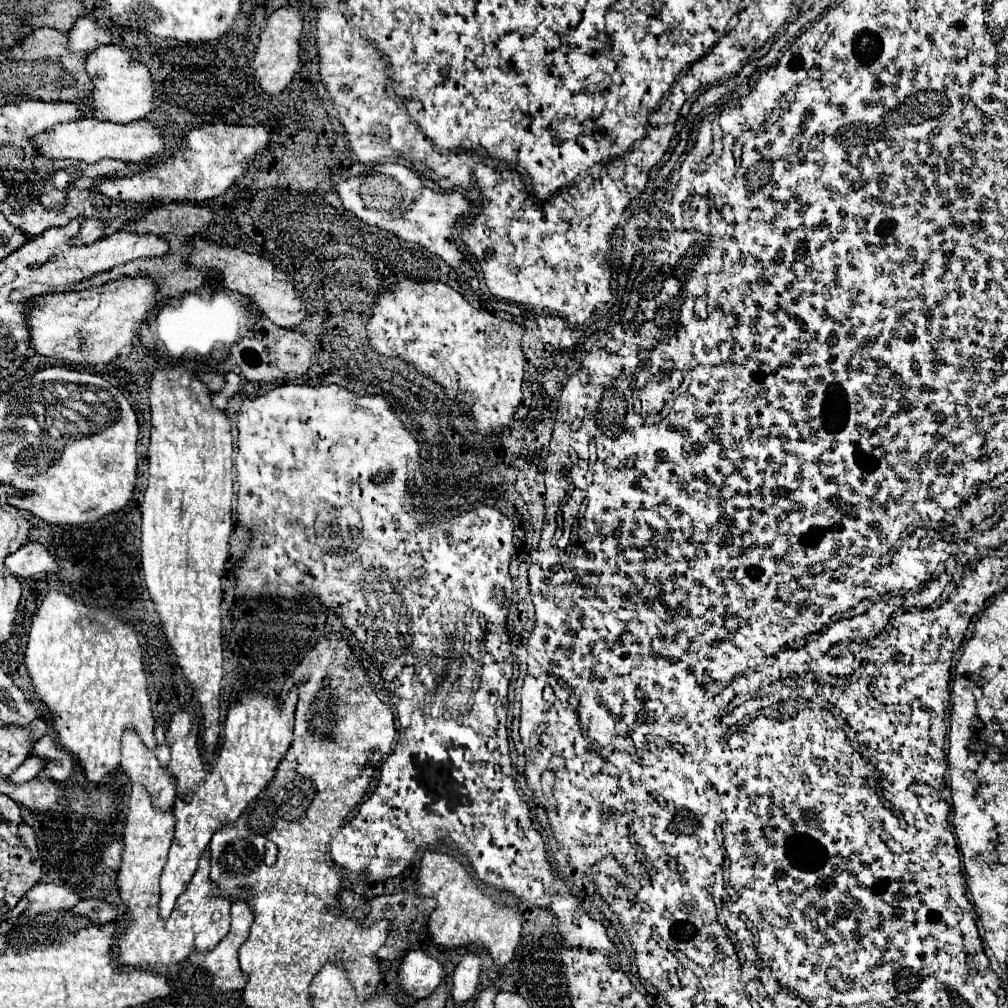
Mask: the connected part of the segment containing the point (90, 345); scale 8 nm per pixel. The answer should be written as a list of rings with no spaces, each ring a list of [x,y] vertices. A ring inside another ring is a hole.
[[[137,275],[107,281],[93,291],[48,293],[33,297],[29,308],[33,351],[69,363],[109,365],[119,357],[123,347],[135,343],[139,327],[157,307],[157,293],[159,287],[151,277]]]

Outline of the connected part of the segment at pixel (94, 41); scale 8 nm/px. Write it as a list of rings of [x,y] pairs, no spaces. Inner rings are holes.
[[[87,15],[75,23],[75,27],[69,31],[69,45],[71,51],[81,51],[89,53],[95,51],[97,47],[111,45],[111,35],[97,25],[97,19]]]

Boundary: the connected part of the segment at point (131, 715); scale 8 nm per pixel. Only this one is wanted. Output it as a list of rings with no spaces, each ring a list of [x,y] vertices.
[[[49,589],[33,619],[25,665],[37,695],[49,705],[53,727],[57,731],[57,743],[75,755],[89,781],[99,781],[119,765],[121,735],[125,729],[137,729],[149,749],[157,747],[153,733],[155,717],[147,689],[147,673],[143,669],[141,645],[133,627],[123,623],[113,611],[105,607],[87,607],[59,589]]]

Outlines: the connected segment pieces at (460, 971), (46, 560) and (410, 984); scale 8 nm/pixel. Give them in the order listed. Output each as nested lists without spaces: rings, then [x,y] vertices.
[[[467,953],[455,969],[453,975],[453,999],[455,1003],[463,1003],[475,995],[481,973],[481,955]]]
[[[29,541],[19,551],[5,559],[5,569],[21,579],[29,579],[39,573],[57,571],[59,561],[57,555],[45,543]]]
[[[409,951],[399,969],[399,983],[413,997],[427,997],[445,975],[445,967],[439,959],[425,951]]]

